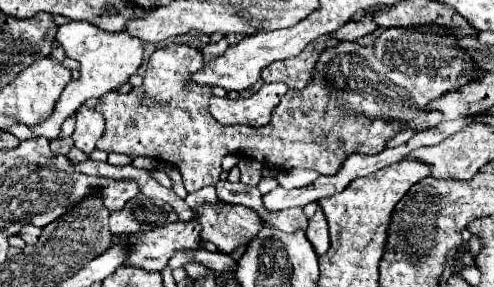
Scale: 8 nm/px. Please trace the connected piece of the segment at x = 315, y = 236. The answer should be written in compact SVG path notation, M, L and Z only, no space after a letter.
M317 209L313 219L309 219L307 237L319 255L323 255L329 249L329 229L327 229L327 219L323 215L323 209Z

